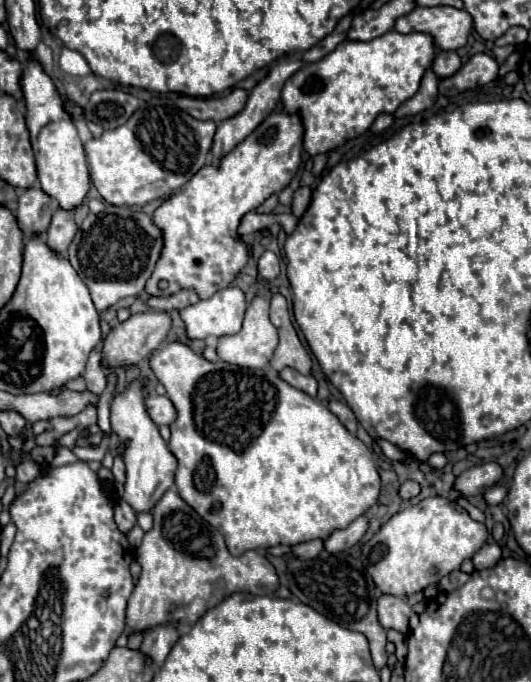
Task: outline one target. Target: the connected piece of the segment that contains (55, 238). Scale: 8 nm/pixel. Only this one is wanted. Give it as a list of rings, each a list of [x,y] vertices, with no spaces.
[[[56,207],[52,223],[46,233],[46,243],[50,243],[50,247],[54,247],[54,251],[58,251],[58,255],[62,255],[62,259],[66,259],[66,251],[76,233],[72,215],[74,215],[74,211],[62,211],[60,207]]]

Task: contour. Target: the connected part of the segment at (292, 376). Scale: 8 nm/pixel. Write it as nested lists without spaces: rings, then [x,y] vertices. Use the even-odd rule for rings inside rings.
[[[286,367],[286,369],[280,371],[280,377],[282,377],[286,383],[290,383],[292,387],[296,387],[296,389],[308,393],[310,397],[316,397],[316,393],[318,393],[318,383],[316,383],[316,379],[314,379],[312,375],[300,375],[298,371]]]

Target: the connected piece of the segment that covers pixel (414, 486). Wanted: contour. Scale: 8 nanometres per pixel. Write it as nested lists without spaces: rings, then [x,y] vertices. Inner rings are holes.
[[[404,481],[402,485],[400,485],[400,497],[402,499],[412,499],[412,497],[416,497],[420,493],[420,485],[416,483],[416,481]]]

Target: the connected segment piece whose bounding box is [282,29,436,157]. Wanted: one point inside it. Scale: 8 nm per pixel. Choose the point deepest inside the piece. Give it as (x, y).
(337, 98)

